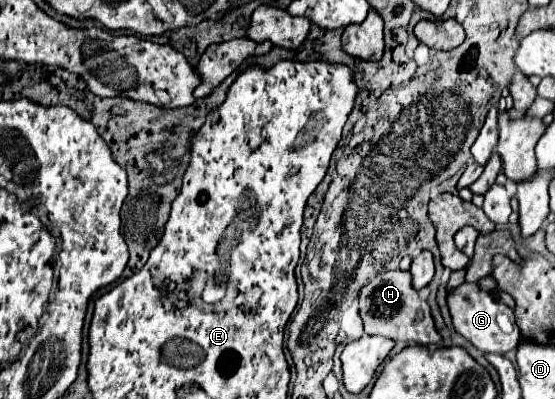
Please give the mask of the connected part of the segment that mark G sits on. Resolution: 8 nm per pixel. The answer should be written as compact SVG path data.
M461 284L455 292L451 292L447 304L453 318L453 328L483 354L507 354L519 346L521 334L515 324L513 310L507 304L493 300L489 292L481 292L477 284Z

